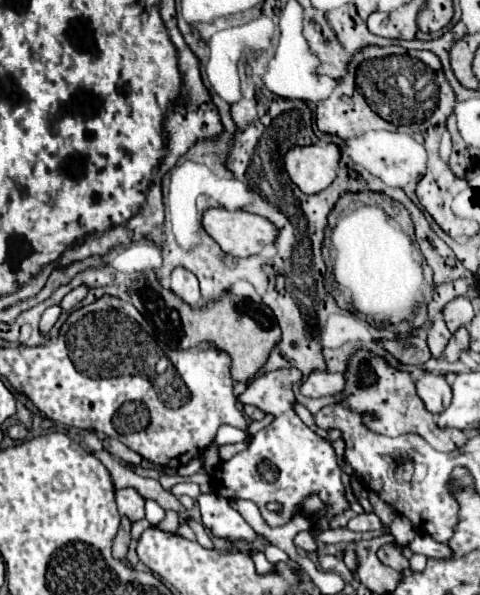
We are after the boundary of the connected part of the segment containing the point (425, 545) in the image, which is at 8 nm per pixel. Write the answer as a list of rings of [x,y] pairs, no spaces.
[[[420,532],[416,534],[416,538],[412,542],[408,542],[406,546],[396,544],[396,548],[398,550],[406,550],[408,548],[412,554],[424,554],[428,558],[450,558],[452,556],[450,554],[450,548],[446,544],[440,544],[432,536],[420,534]]]

